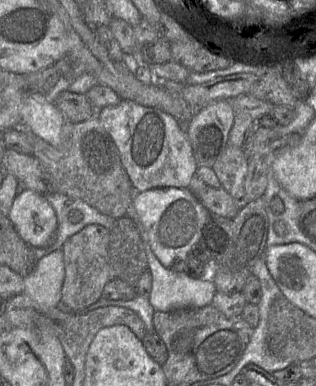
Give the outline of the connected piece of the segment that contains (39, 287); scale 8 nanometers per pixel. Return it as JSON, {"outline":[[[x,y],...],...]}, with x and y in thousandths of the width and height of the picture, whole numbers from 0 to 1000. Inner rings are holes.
{"outline":[[[184,645],[114,676],[108,697],[76,718],[73,759],[136,795],[180,795],[203,715],[199,650]]]}

